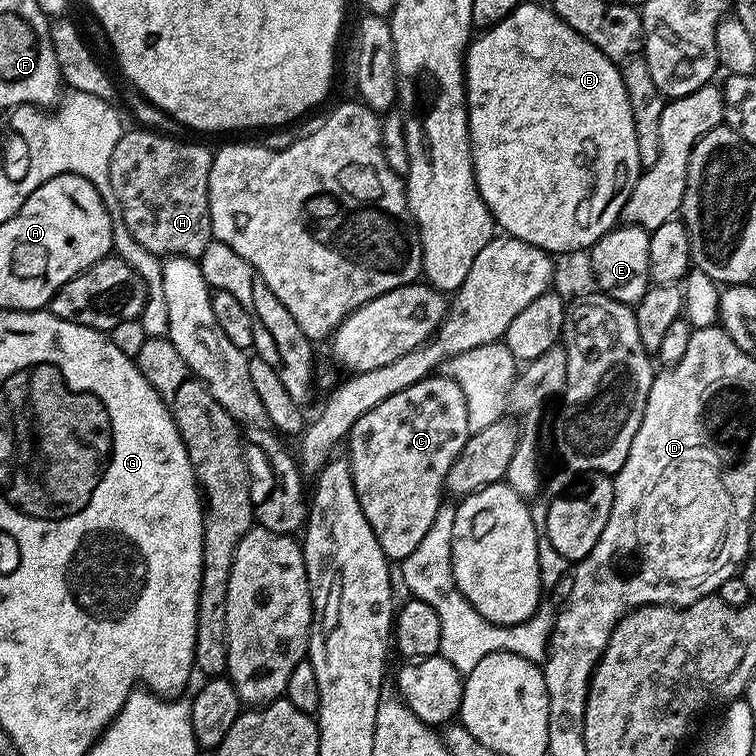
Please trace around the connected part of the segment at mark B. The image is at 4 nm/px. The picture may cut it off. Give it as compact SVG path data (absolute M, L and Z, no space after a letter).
M521 2L509 16L502 18L502 22L483 29L479 35L467 45L464 53L464 94L468 106L468 141L472 143L472 169L482 202L486 202L493 221L499 227L501 224L507 235L530 242L543 252L559 254L591 249L609 230L617 227L622 206L626 206L626 198L630 198L630 190L634 190L634 182L638 182L642 171L638 138L634 138L634 118L630 114L630 98L626 98L626 86L617 61L602 54L602 50L582 38L557 13L555 16L540 4Z

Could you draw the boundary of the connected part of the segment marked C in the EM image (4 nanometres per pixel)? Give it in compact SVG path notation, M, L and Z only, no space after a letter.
M433 374L427 380L419 380L414 386L406 386L406 390L386 398L386 402L378 402L374 410L362 414L362 418L354 422L346 437L346 459L352 465L352 477L362 514L366 514L366 522L370 522L370 530L374 530L374 538L378 538L378 546L382 546L389 561L405 560L410 550L422 542L426 530L430 530L430 522L434 522L446 492L446 474L450 466L454 466L454 458L462 454L462 446L466 446L469 435L466 398L462 398L458 382L443 374Z

